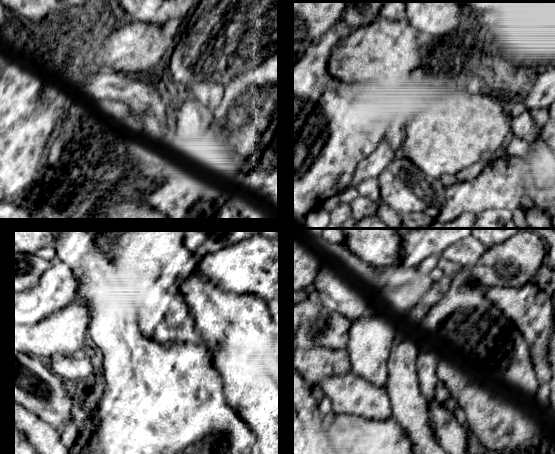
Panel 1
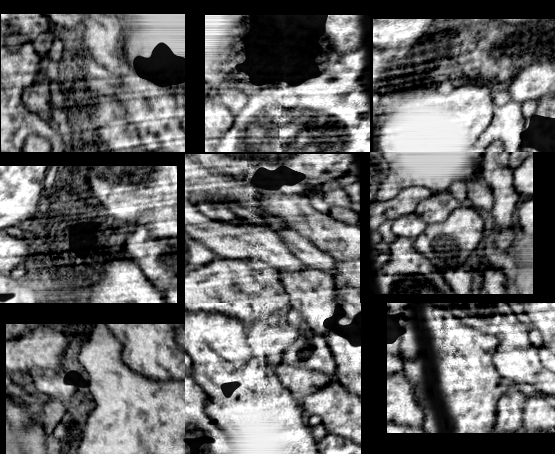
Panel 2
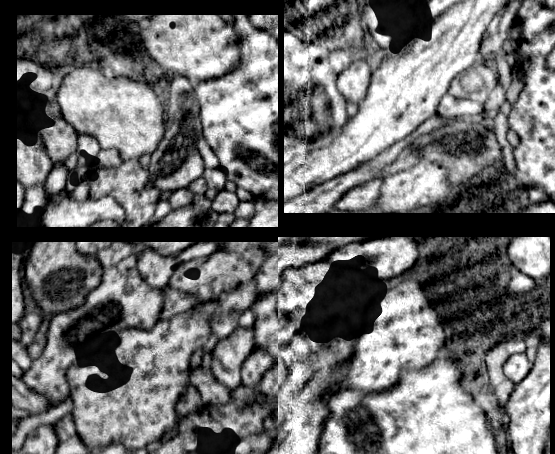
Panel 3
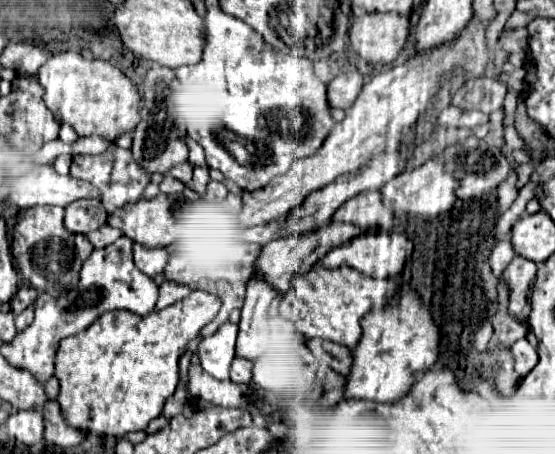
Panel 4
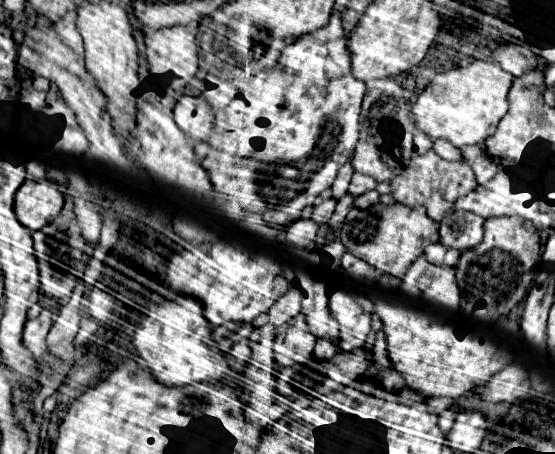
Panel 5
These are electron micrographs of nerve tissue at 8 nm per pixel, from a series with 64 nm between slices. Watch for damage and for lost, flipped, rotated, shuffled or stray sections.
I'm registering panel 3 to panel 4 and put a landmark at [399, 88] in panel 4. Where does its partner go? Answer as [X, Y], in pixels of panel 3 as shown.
[402, 76]

